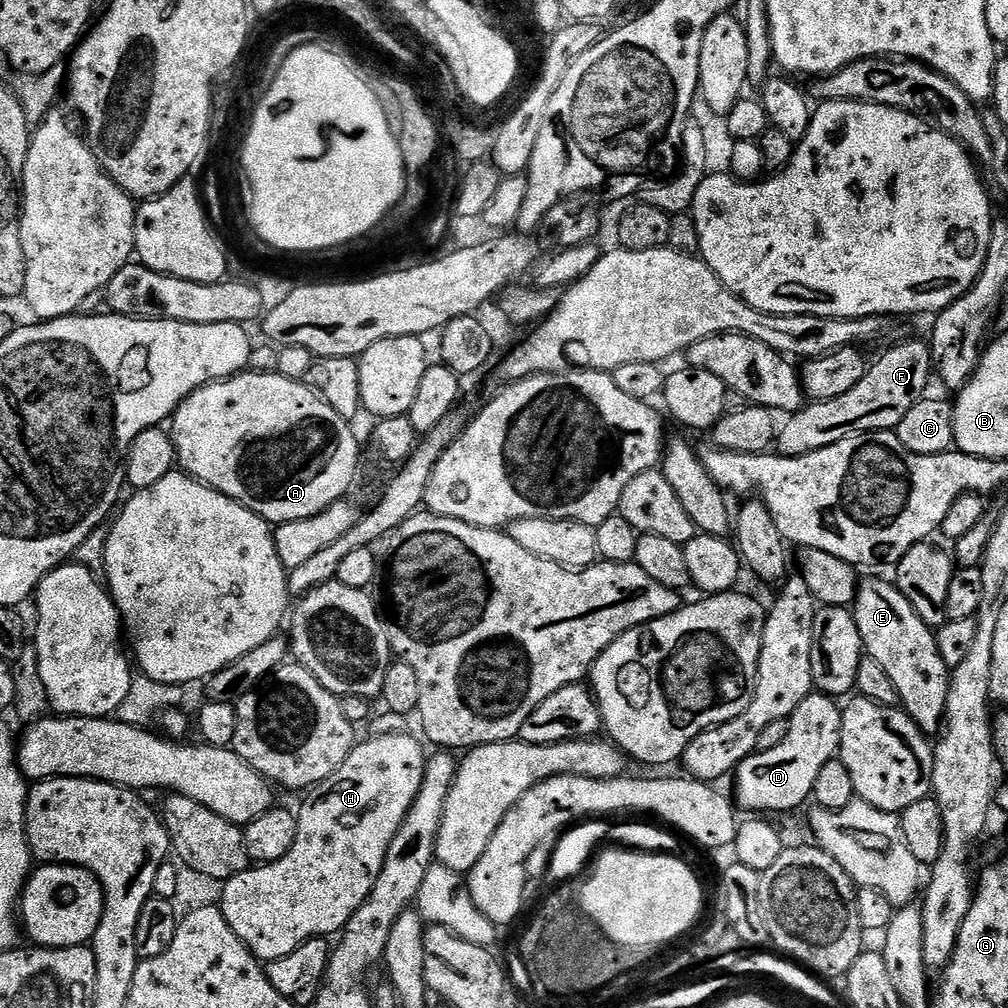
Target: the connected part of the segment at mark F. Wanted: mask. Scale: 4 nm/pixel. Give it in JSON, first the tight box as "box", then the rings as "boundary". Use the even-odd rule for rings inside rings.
{"box":[775,340,934,456],"boundary":[[[904,340],[896,344],[877,364],[869,367],[868,373],[846,394],[829,400],[805,403],[803,408],[791,413],[788,420],[779,425],[775,451],[782,456],[805,456],[814,450],[834,446],[847,436],[863,432],[886,432],[895,430],[898,422],[906,418],[910,406],[925,399],[928,379],[933,379],[934,361],[932,349],[920,340]]]}

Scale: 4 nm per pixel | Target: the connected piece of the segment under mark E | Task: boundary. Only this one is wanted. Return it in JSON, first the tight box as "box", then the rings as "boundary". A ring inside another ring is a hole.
{"box":[854,579,950,733],"boundary":[[[861,579],[854,615],[865,653],[879,662],[890,682],[894,682],[903,711],[924,733],[939,733],[944,727],[950,669],[942,662],[942,654],[938,654],[935,631],[918,618],[918,610],[906,602],[906,594],[899,592],[891,579]]]}

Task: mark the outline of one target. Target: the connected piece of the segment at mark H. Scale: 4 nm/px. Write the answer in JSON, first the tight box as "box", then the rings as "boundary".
{"box":[218,732,429,960],"boundary":[[[388,732],[365,744],[357,743],[346,762],[305,795],[308,797],[298,808],[296,818],[298,838],[294,838],[294,846],[290,846],[286,858],[278,858],[273,864],[249,866],[242,874],[223,881],[218,907],[226,922],[230,922],[230,930],[242,938],[257,960],[282,958],[308,940],[343,933],[352,915],[368,901],[378,874],[382,874],[390,842],[394,842],[410,806],[414,806],[414,798],[418,798],[418,790],[422,790],[429,753],[424,752],[425,745],[417,740],[400,732]]]}

